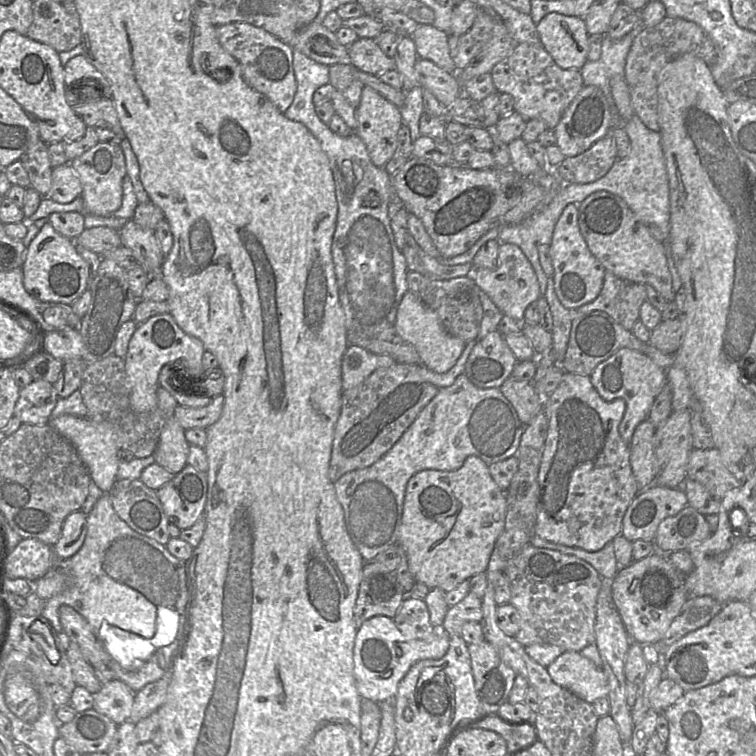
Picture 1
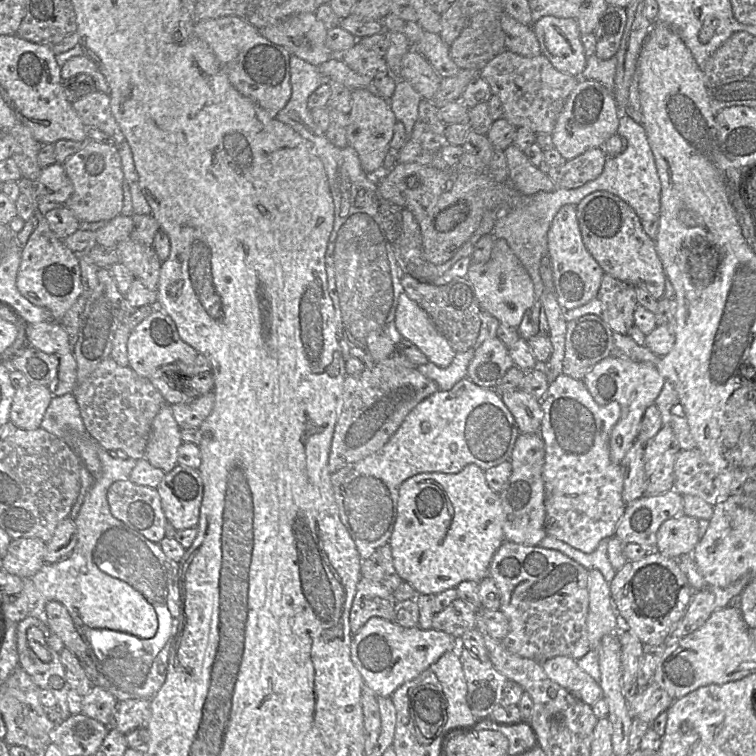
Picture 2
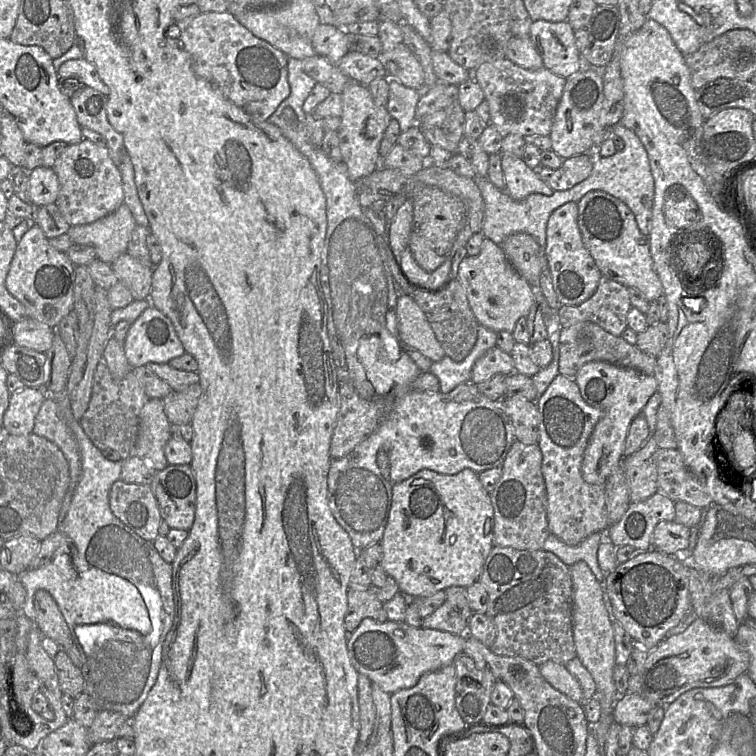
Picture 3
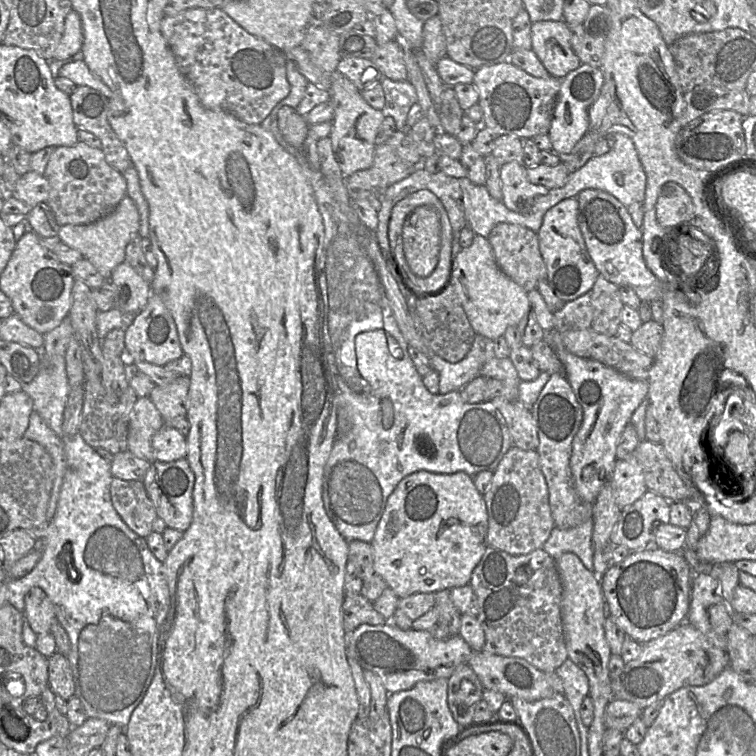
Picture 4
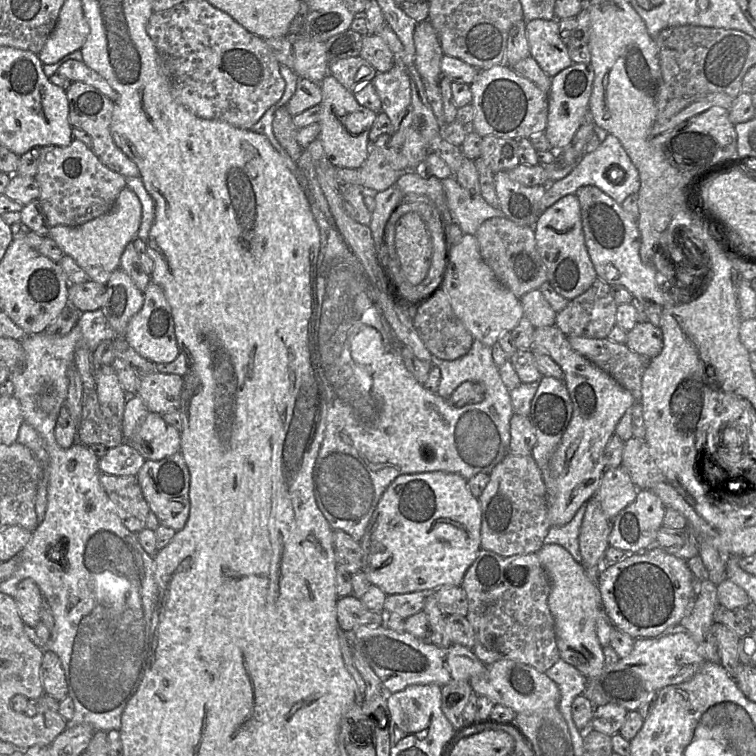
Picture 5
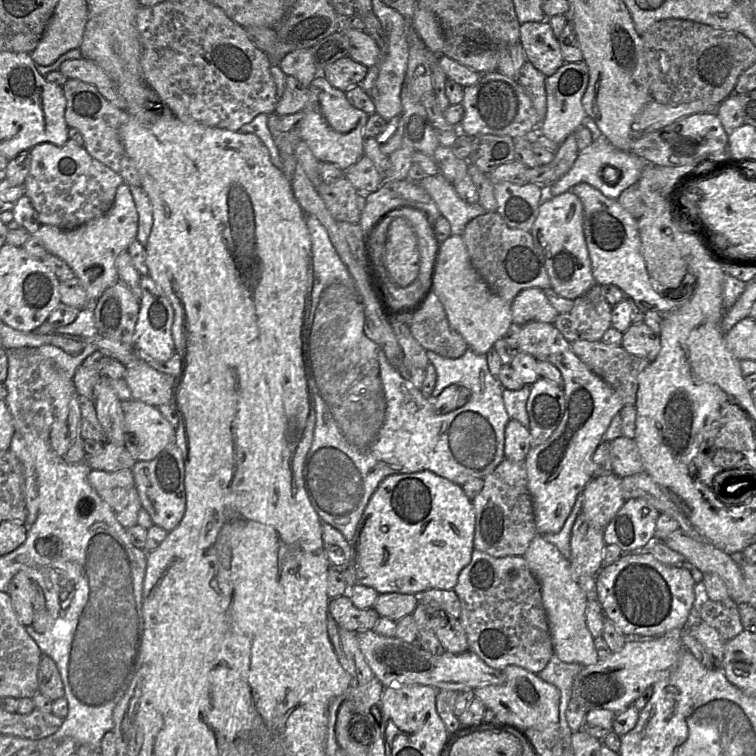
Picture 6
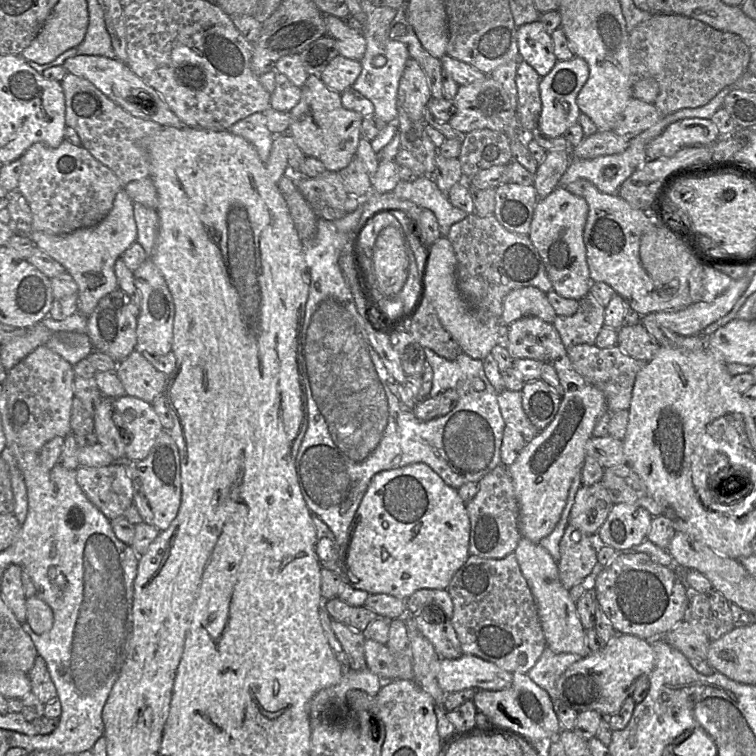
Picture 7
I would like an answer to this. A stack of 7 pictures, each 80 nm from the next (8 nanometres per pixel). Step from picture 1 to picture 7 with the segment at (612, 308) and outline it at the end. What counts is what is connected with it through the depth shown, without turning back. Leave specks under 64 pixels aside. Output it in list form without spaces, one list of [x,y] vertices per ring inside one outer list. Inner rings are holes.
[[[590,292],[578,303],[575,314],[557,315],[553,322],[566,349],[580,344],[595,344],[599,332],[604,327],[605,307]]]

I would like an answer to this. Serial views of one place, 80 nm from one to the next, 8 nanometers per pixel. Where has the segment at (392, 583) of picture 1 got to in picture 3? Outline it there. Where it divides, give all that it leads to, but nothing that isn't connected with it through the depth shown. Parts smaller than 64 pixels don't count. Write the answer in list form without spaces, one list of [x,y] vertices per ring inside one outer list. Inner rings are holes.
[[[349,589],[347,599],[344,625],[348,635],[359,626],[364,618],[372,618],[377,622],[388,620],[383,602],[370,589]]]

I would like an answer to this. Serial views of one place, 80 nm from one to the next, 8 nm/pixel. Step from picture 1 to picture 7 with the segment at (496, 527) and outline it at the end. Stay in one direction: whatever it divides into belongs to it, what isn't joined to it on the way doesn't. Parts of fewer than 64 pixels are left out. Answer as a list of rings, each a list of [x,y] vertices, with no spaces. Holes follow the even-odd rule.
[[[415,463],[396,469],[384,470],[375,474],[370,480],[364,496],[358,506],[349,529],[347,547],[338,559],[341,567],[341,579],[347,585],[365,590],[369,594],[388,594],[400,599],[407,599],[419,589],[446,589],[452,577],[467,561],[469,554],[469,540],[471,524],[466,509],[466,503],[460,498],[458,489],[448,486],[429,466]]]

